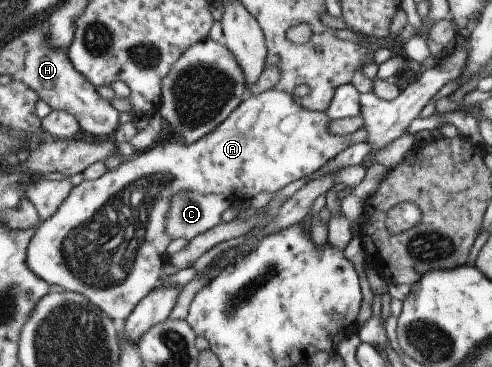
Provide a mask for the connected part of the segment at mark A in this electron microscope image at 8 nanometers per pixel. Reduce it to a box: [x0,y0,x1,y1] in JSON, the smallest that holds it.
[26,88,368,332]

